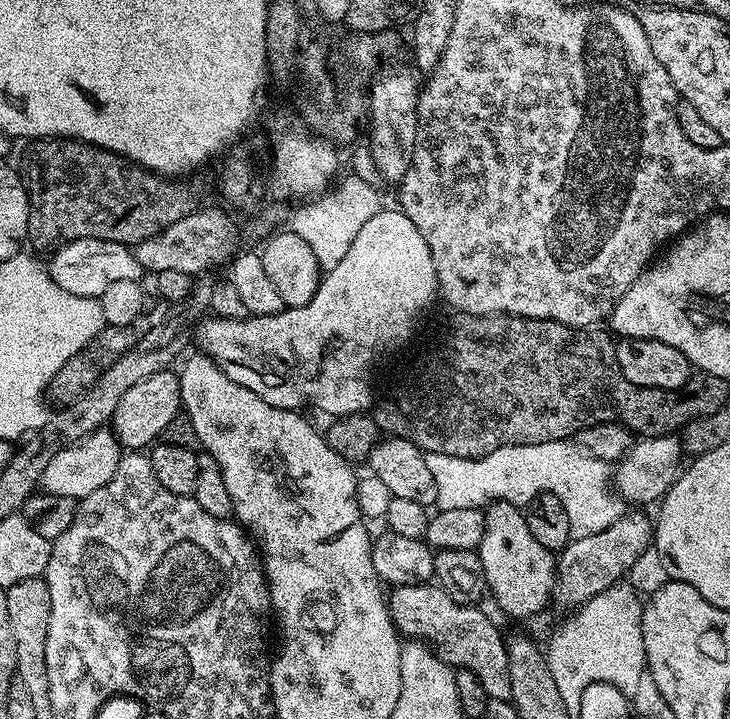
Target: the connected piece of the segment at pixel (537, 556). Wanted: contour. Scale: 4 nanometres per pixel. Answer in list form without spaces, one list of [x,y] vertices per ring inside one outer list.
[[[497,500],[484,512],[484,533],[479,546],[482,570],[486,570],[488,592],[498,602],[500,612],[508,616],[536,616],[550,604],[550,590],[556,586],[553,553],[547,552],[530,534],[523,511],[515,504]]]

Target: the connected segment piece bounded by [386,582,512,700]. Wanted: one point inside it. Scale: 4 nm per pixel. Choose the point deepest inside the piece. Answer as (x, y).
(464, 636)

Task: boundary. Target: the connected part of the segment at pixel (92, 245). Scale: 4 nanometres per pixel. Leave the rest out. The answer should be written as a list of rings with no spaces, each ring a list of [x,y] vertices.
[[[75,240],[62,245],[51,253],[52,261],[47,261],[48,277],[62,290],[79,296],[100,297],[110,286],[110,282],[126,282],[127,280],[140,280],[145,275],[144,268],[138,262],[135,251],[129,245],[110,242],[109,240]]]

